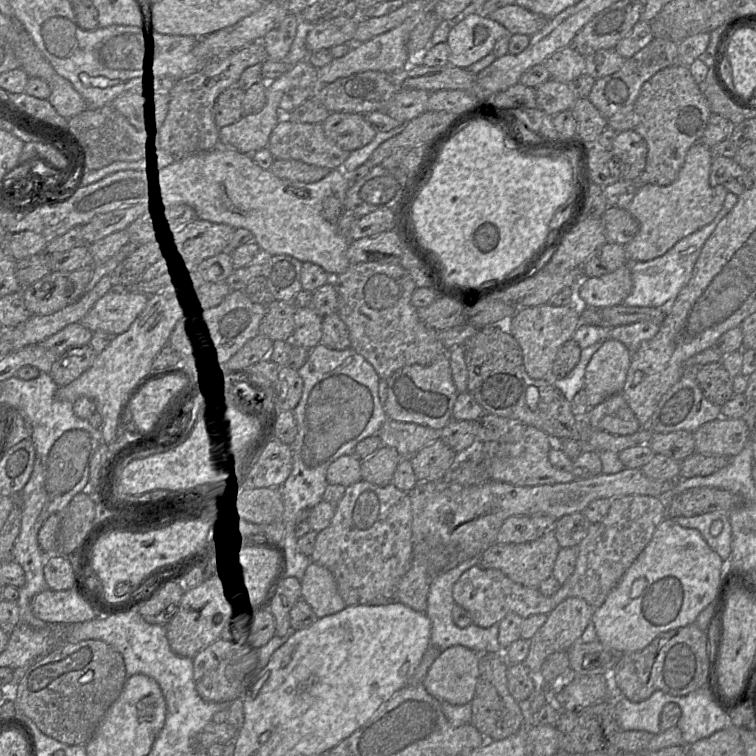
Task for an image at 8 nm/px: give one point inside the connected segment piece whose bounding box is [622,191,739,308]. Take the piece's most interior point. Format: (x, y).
(656, 283)

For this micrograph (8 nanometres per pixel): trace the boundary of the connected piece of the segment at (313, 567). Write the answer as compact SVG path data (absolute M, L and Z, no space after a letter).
M310 562L301 581L301 599L305 600L318 618L338 613L347 607L333 574L326 567Z

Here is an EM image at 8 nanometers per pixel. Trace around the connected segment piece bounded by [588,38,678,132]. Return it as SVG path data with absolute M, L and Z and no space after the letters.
M654 38L632 57L625 59L617 72L596 79L588 99L605 118L607 127L617 132L634 130L636 126L635 102L642 86L655 73L677 64L677 61L678 43L663 38Z

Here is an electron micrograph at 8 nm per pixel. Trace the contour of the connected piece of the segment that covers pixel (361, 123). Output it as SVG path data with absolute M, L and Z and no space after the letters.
M331 113L322 125L326 136L349 152L369 144L377 133L363 114Z

